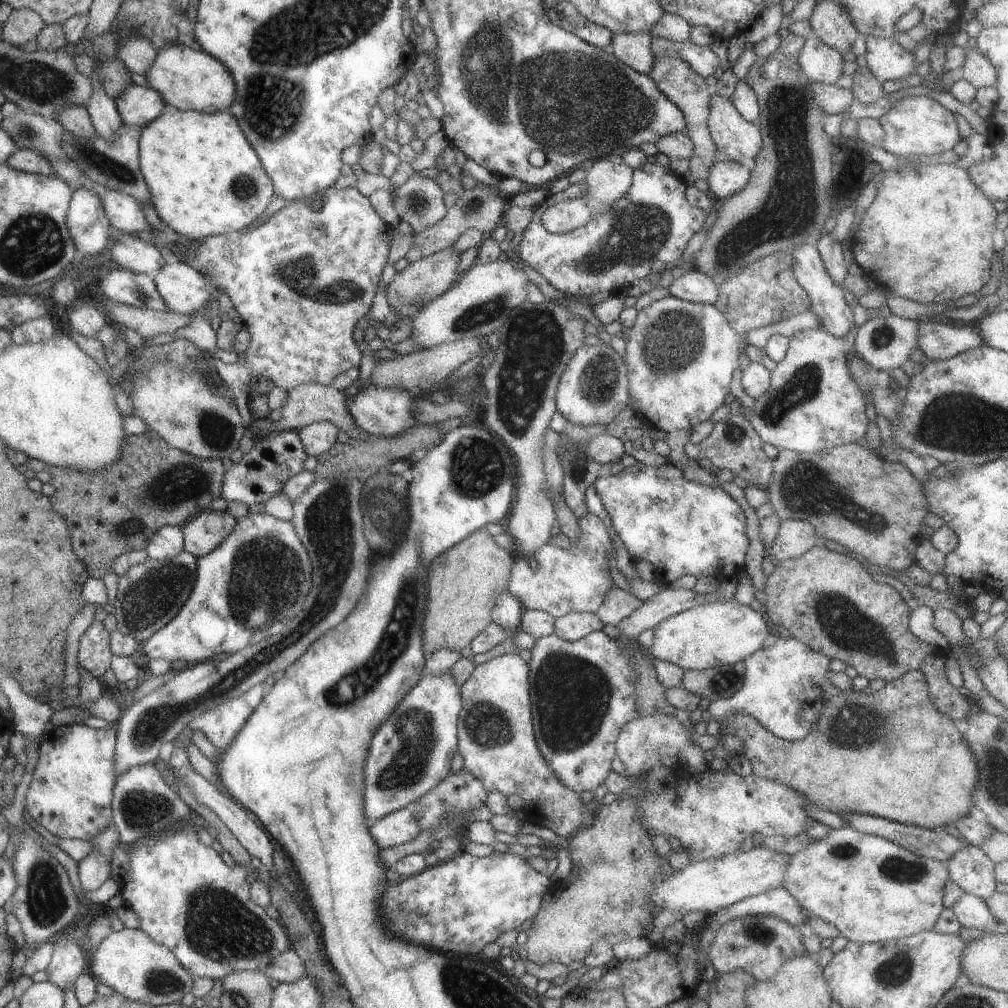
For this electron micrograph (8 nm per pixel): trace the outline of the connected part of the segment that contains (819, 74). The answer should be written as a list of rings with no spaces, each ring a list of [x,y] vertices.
[[[816,35],[806,39],[796,58],[802,76],[810,82],[836,85],[844,75],[841,51],[824,44]]]

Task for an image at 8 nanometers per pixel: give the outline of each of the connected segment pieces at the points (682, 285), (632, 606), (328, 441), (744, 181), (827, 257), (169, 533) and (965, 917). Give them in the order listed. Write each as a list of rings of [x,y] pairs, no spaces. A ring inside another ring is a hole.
[[[690,269],[668,286],[670,296],[695,302],[714,304],[719,295],[719,286],[709,276]]]
[[[612,585],[604,595],[602,606],[596,614],[604,625],[618,624],[623,618],[626,618],[633,610],[636,610],[643,602],[632,596],[622,588],[622,585]]]
[[[316,421],[297,430],[307,456],[318,458],[332,447],[337,447],[341,428],[328,421]]]
[[[715,156],[715,163],[710,167],[707,180],[710,195],[714,199],[730,198],[747,186],[751,169],[736,161],[724,160]]]
[[[829,231],[817,240],[816,247],[832,280],[842,285],[845,276],[849,273],[849,264],[843,257],[843,244]]]
[[[176,525],[162,527],[151,537],[145,549],[153,559],[159,561],[173,559],[183,551],[183,530]]]
[[[964,893],[951,908],[961,926],[977,928],[986,933],[994,933],[998,921],[992,916],[984,899]]]

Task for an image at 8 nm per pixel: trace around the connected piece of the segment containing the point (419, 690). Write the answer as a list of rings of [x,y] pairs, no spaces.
[[[448,671],[438,676],[424,675],[376,729],[363,770],[363,807],[368,828],[379,818],[413,805],[415,800],[440,784],[450,773],[450,762],[457,752],[457,720],[463,703],[460,689],[461,686]]]

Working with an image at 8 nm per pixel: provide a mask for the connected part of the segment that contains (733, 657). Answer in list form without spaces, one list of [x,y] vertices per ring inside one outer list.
[[[738,601],[704,603],[669,616],[656,628],[648,655],[685,671],[699,671],[718,665],[733,665],[753,655],[768,638],[768,622],[759,611]]]

